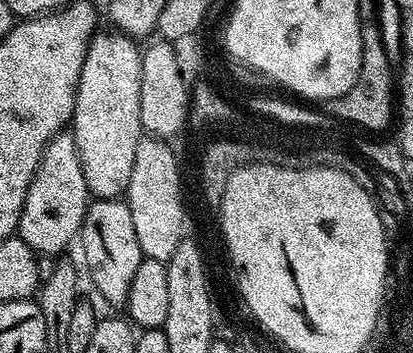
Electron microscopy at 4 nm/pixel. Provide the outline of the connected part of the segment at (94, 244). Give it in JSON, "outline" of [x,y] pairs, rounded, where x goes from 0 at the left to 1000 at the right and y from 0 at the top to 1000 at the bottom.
{"outline":[[[220,564],[208,584],[208,615],[199,632],[194,694],[199,725],[208,734],[208,759],[218,768],[218,793],[228,816],[266,861],[303,864],[310,844],[310,819],[320,813],[320,785],[327,782],[339,742],[349,734],[339,708],[339,686],[329,674],[329,640],[320,640],[320,595],[308,584],[303,564],[240,567]]]}

